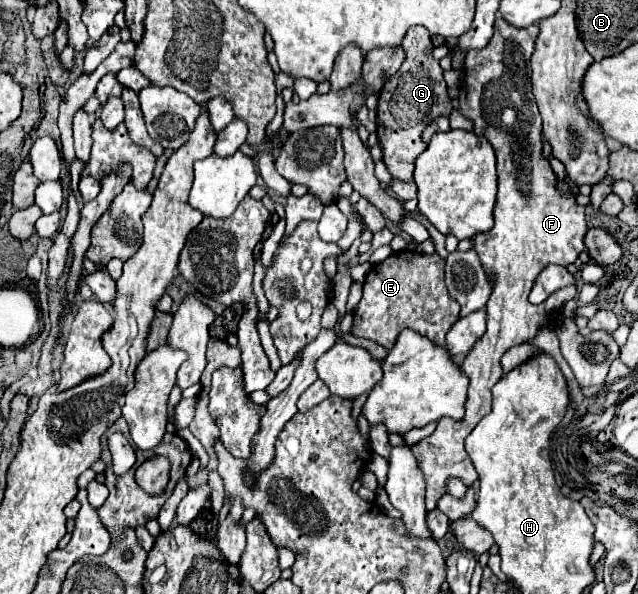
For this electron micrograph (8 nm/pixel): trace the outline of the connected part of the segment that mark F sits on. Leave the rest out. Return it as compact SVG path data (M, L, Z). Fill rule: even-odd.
M502 18L496 20L494 24L494 36L488 42L484 50L470 50L466 52L464 60L464 86L460 88L460 112L474 124L474 132L484 138L494 146L496 152L496 162L498 162L498 200L494 206L494 226L490 232L476 234L472 238L472 250L478 254L484 270L492 274L492 294L486 304L486 322L488 328L484 336L476 342L472 352L462 360L460 370L468 376L470 386L468 386L468 400L466 400L466 416L462 420L452 420L452 418L442 418L438 420L438 428L434 430L432 436L420 440L418 444L410 446L412 454L416 454L420 472L424 474L426 480L426 510L434 510L436 500L444 494L444 482L450 476L460 478L466 486L474 484L478 478L476 468L472 466L472 460L468 458L468 452L464 450L464 440L472 432L472 426L480 422L490 410L492 410L492 386L502 378L502 368L500 368L500 358L506 350L512 346L518 346L526 340L530 340L540 324L548 320L548 316L562 308L564 304L556 304L560 296L550 296L548 302L544 304L530 304L528 294L530 288L540 274L540 270L548 264L574 264L578 254L584 250L584 236L586 236L586 220L584 220L584 206L578 206L572 194L560 196L556 192L556 176L548 164L548 160L542 158L542 120L538 106L532 96L532 82L530 82L530 58L534 52L534 44L538 38L540 28L536 24L528 28L516 28Z

